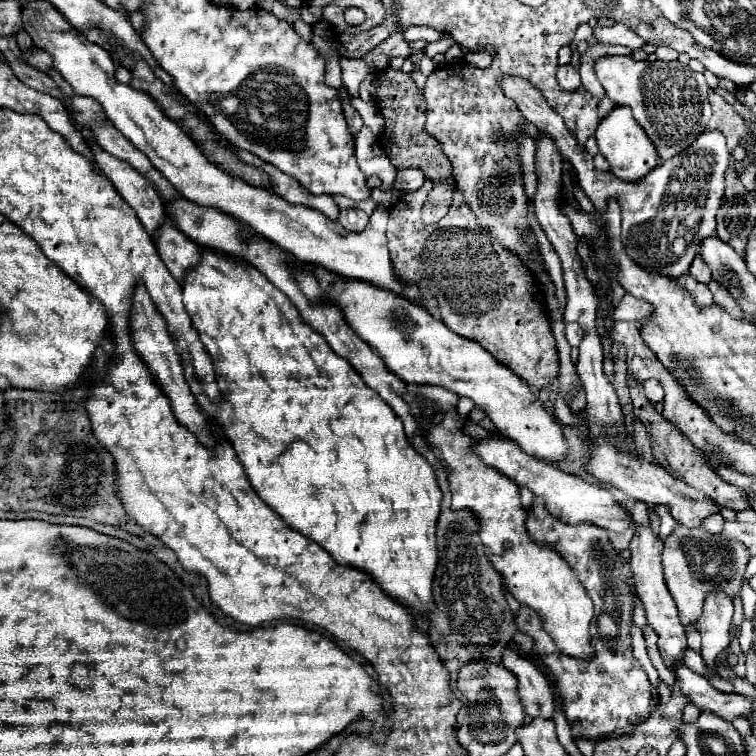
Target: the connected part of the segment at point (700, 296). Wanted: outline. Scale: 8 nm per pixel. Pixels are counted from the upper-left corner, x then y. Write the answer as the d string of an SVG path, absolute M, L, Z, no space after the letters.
M684 274L682 278L684 278L684 286L686 286L686 290L690 292L690 296L694 298L696 306L700 306L700 308L706 308L706 306L714 304L714 300L712 300L712 294L710 294L710 290L708 290L708 286L706 286L706 284L700 284L700 282L692 280L688 274Z

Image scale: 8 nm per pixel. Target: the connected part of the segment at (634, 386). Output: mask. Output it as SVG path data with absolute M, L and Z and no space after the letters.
M628 378L628 386L630 386L632 404L634 404L634 414L646 426L646 432L648 432L648 436L652 440L654 454L658 454L660 466L664 466L666 470L670 470L670 474L674 474L674 478L680 478L686 484L690 484L692 488L702 490L706 496L714 498L714 502L718 502L718 506L726 506L726 508L732 508L732 510L744 510L744 508L748 508L748 504L744 500L744 494L736 486L726 486L726 482L722 482L714 474L714 470L710 470L710 466L706 466L706 462L702 462L702 454L686 438L682 438L678 432L670 432L670 430L676 430L676 428L666 428L666 426L672 426L672 424L666 422L666 418L654 410L654 404L646 398L642 384L640 382L632 382Z

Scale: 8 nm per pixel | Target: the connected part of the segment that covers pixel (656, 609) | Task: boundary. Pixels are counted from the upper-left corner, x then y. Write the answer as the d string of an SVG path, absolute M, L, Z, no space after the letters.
M638 500L632 502L630 518L634 522L634 538L630 542L630 552L632 552L630 572L634 578L636 594L646 608L646 620L658 634L658 648L660 648L660 654L664 658L664 664L670 668L674 662L682 660L682 656L684 656L686 632L684 632L684 626L680 624L676 602L670 598L670 592L668 592L664 576L662 576L662 546L664 546L664 542L660 540L660 536L656 536L652 532L650 506L646 506L646 502L638 502Z

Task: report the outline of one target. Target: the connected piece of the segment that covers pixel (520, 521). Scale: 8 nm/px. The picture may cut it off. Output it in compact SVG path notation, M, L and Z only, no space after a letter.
M452 408L440 424L426 426L428 444L434 454L446 464L452 472L450 488L452 488L452 508L470 508L482 520L480 538L486 550L486 556L494 564L494 568L502 574L504 584L514 594L520 604L530 606L544 618L546 632L554 638L560 652L574 658L588 658L594 654L590 644L590 620L592 600L582 588L580 580L572 572L572 568L548 546L534 544L526 534L526 510L520 504L520 494L516 484L498 474L494 468L486 466L482 458L470 452L470 444L474 438L462 434L462 420L456 418L456 410Z

